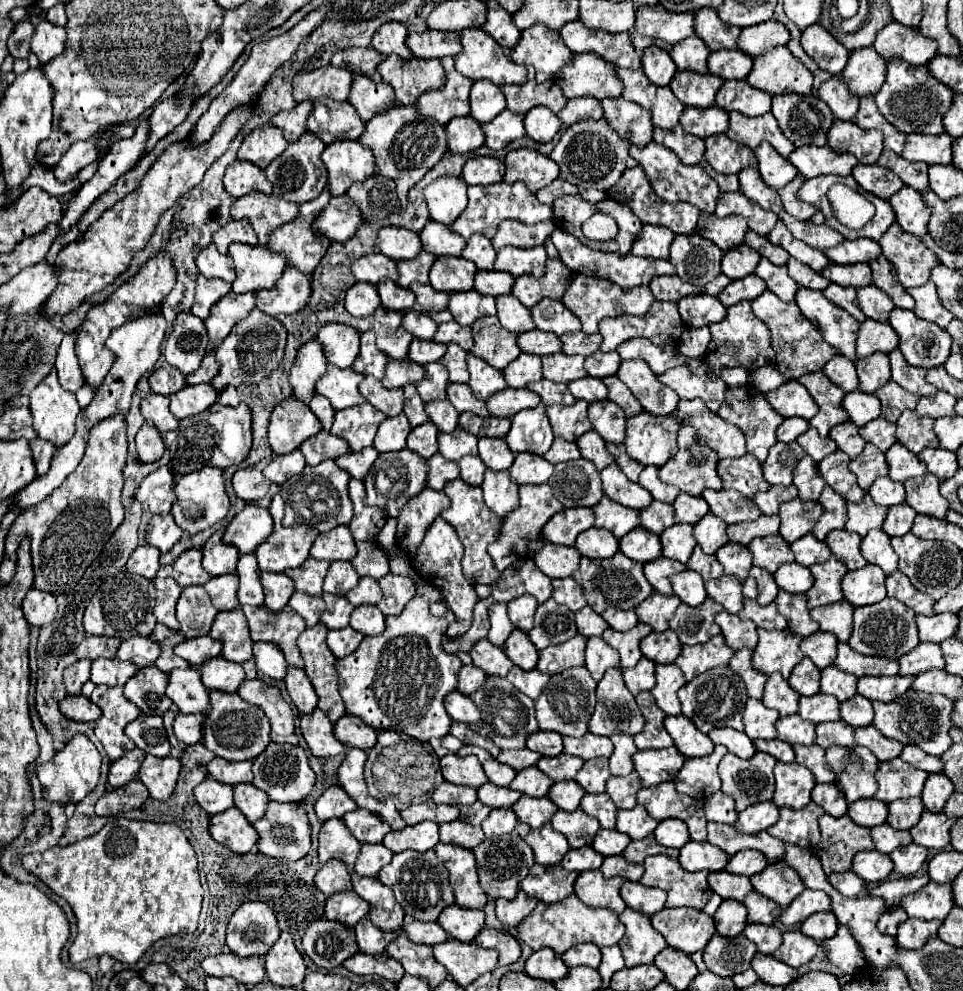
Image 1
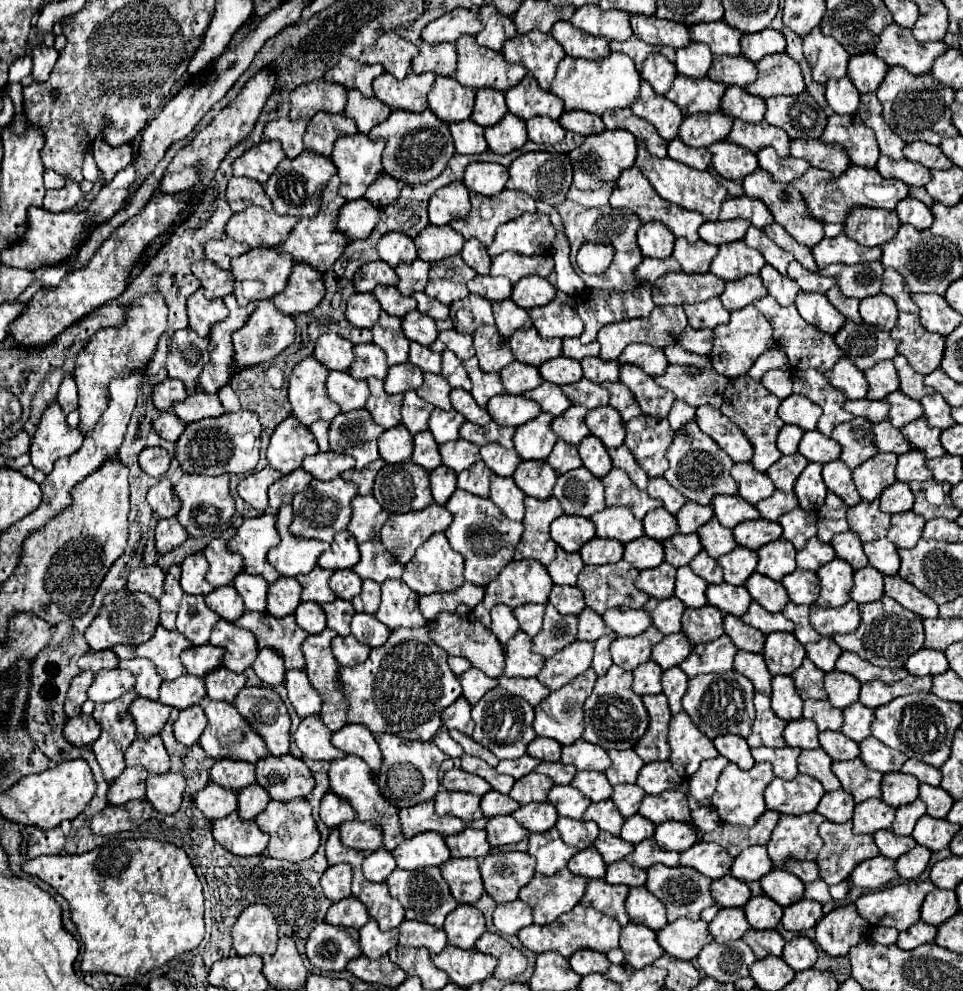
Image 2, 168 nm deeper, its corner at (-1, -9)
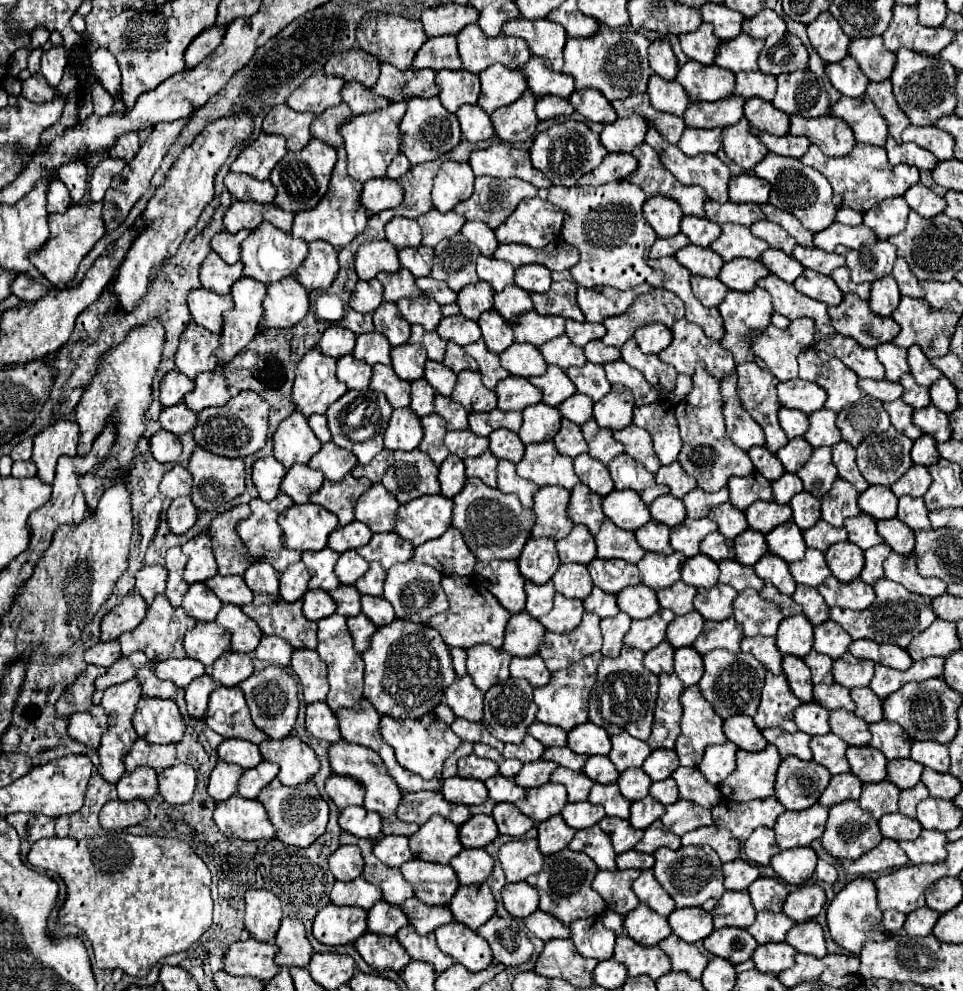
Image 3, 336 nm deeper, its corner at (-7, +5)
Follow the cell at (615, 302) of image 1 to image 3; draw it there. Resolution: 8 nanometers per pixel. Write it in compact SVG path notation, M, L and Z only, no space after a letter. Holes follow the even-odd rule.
M596 286L594 290L578 288L578 306L586 316L586 322L602 322L610 316L620 316L626 312L626 308L632 304L632 300L652 290L650 286L638 286L634 290L614 290L606 286Z

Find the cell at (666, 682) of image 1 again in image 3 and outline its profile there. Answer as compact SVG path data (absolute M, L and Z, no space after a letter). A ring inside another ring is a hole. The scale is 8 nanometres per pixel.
M692 646L676 648L674 650L674 670L686 688L694 686L700 682L702 672L704 672L702 656Z

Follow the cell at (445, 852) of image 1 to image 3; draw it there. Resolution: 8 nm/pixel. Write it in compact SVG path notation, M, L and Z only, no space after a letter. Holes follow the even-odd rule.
M462 850L450 860L450 866L456 870L460 884L480 884L492 874L494 860L486 850Z

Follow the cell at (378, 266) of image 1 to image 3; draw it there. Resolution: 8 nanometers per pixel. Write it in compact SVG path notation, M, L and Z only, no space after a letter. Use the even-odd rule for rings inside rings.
M388 240L366 242L354 254L354 268L360 280L372 280L378 272L398 272L398 250Z

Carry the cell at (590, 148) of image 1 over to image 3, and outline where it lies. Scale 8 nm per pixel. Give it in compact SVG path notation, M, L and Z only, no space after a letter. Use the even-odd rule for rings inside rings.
M638 116L618 118L612 124L606 124L602 130L602 144L608 152L632 152L644 142L648 122Z

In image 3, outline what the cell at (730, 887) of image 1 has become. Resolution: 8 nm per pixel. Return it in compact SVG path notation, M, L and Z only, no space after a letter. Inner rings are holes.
M738 858L722 866L724 870L724 888L726 890L748 890L748 886L760 876L758 868Z

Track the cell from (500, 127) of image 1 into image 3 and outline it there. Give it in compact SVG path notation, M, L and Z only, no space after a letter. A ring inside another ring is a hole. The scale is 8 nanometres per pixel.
M526 90L516 102L494 110L492 124L498 134L498 138L506 142L524 142L528 140L538 124L538 116L534 112L536 98L532 98L532 92Z

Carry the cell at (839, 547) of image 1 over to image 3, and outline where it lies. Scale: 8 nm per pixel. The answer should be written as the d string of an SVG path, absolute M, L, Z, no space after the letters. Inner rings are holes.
M860 514L860 516L854 516L854 518L846 518L844 528L848 530L848 542L860 546L862 550L868 550L868 548L884 542L878 536L876 520L870 514Z

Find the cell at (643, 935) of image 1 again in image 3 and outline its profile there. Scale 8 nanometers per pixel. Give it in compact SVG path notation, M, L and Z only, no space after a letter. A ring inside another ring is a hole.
M638 904L624 918L624 930L642 946L654 946L672 934L668 918L656 914L650 906Z

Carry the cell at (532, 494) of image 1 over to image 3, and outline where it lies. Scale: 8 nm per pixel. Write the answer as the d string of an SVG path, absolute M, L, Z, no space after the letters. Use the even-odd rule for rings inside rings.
M544 486L534 496L534 512L536 524L532 528L532 536L552 536L554 540L562 540L572 530L572 520L568 518L568 502L570 492L560 486Z

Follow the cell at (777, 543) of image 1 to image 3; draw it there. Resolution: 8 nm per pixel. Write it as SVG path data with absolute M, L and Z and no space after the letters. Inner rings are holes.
M780 524L772 532L766 534L766 542L772 554L784 558L786 562L794 562L804 558L804 538L802 530L794 524Z

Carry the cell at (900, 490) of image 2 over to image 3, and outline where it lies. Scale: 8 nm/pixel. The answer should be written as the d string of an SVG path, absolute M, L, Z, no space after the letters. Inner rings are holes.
M912 466L890 488L892 488L892 492L898 498L900 496L922 496L930 488L930 484L932 484L932 476L930 476L928 468L924 468L924 466Z

